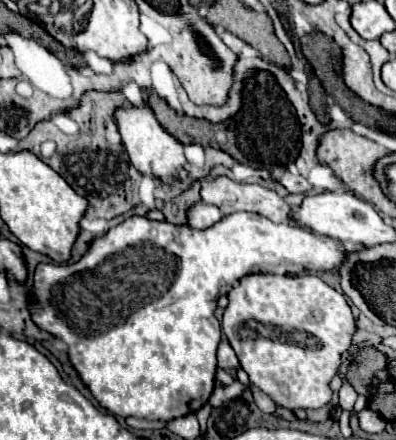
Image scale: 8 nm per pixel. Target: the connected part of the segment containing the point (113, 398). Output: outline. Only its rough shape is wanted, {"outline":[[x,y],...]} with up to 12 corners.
{"outline":[[235,212],[131,216],[39,264],[33,322],[121,418],[195,414],[217,298],[349,252]]}

